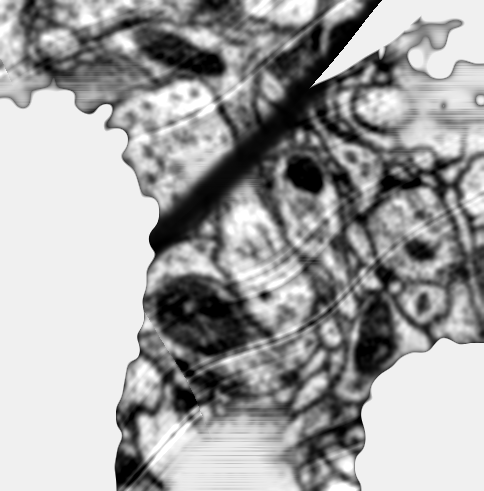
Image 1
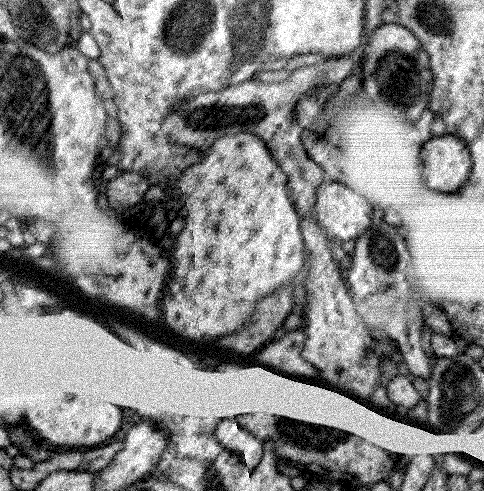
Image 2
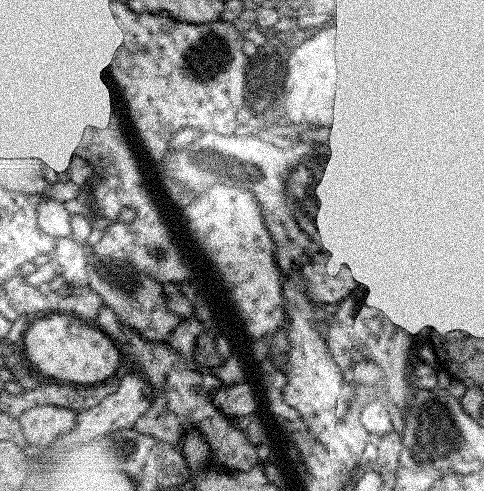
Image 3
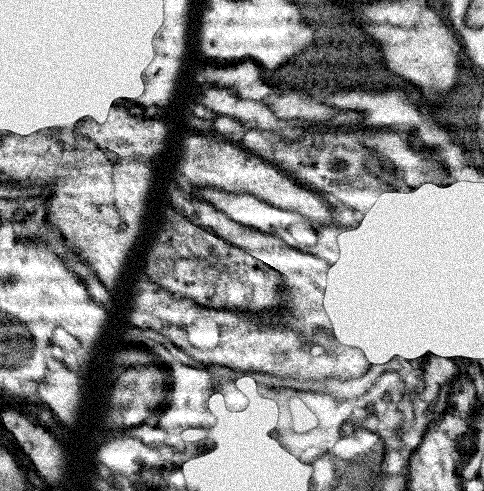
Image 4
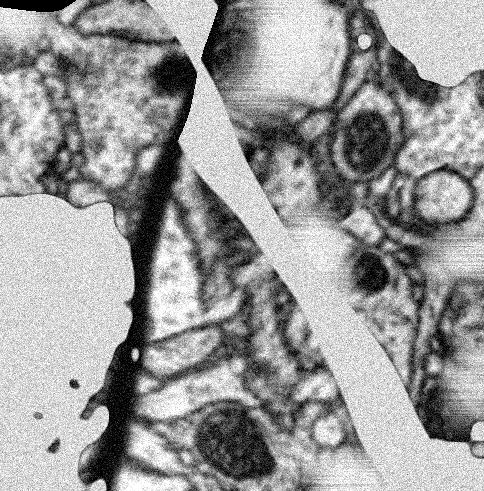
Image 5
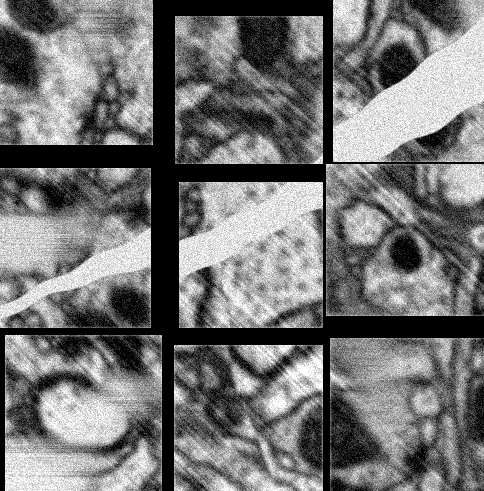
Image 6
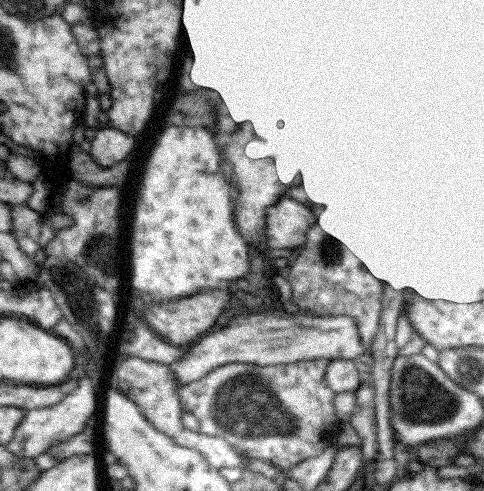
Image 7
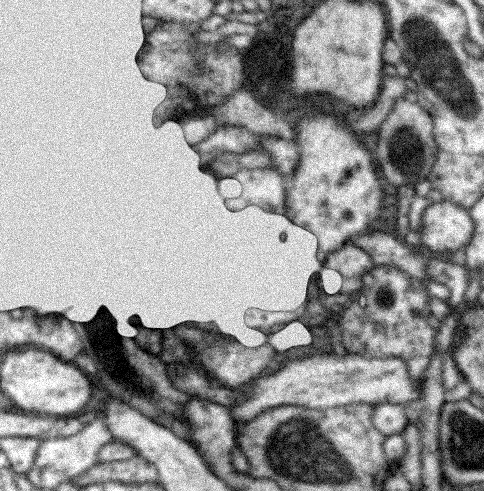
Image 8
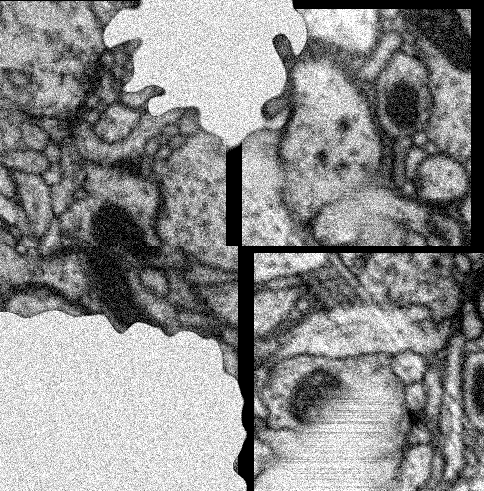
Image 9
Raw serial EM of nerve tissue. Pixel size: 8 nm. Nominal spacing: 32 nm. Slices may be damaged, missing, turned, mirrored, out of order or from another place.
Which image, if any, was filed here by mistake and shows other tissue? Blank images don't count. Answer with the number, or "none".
4

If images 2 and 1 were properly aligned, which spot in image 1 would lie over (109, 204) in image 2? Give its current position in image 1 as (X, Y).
(37, 52)

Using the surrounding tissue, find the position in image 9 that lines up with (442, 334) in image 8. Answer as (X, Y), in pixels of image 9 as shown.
(463, 284)

